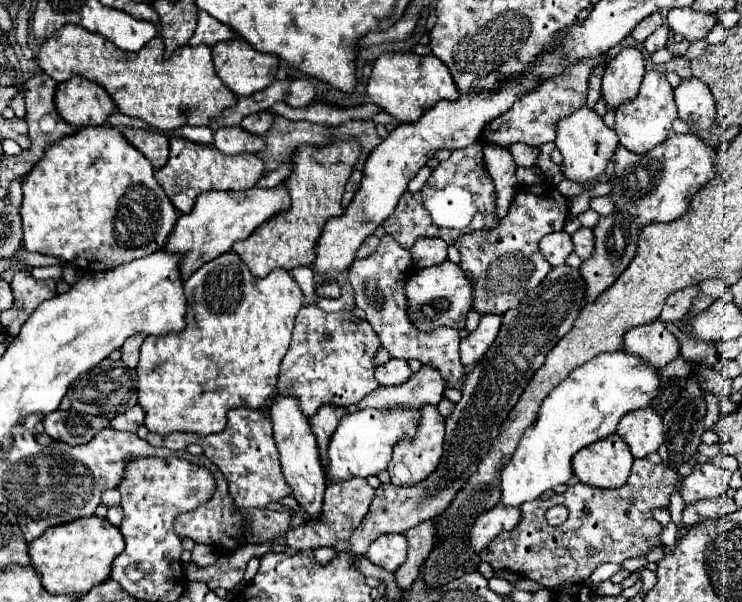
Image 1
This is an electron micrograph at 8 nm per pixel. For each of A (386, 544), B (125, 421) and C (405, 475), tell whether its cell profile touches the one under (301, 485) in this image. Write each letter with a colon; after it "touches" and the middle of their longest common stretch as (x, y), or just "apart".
A: apart
B: apart
C: apart

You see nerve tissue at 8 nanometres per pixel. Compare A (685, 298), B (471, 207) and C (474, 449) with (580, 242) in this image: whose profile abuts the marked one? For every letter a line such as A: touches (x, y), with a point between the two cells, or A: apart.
A: apart
B: apart
C: touches (571, 266)

